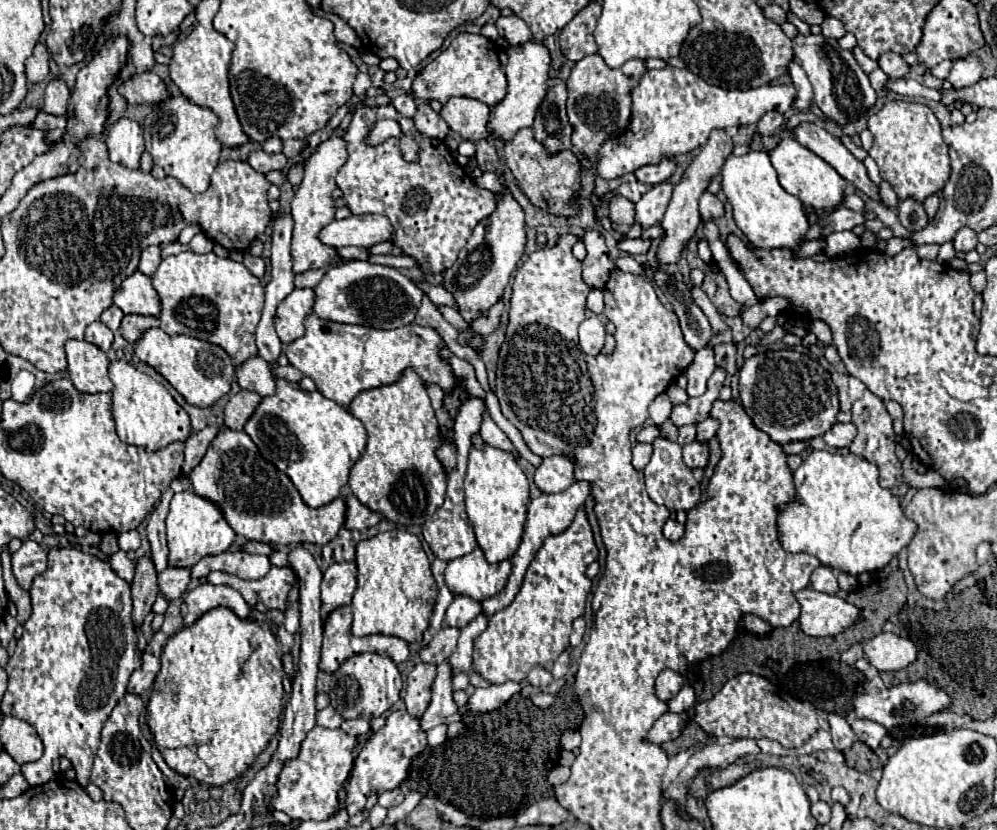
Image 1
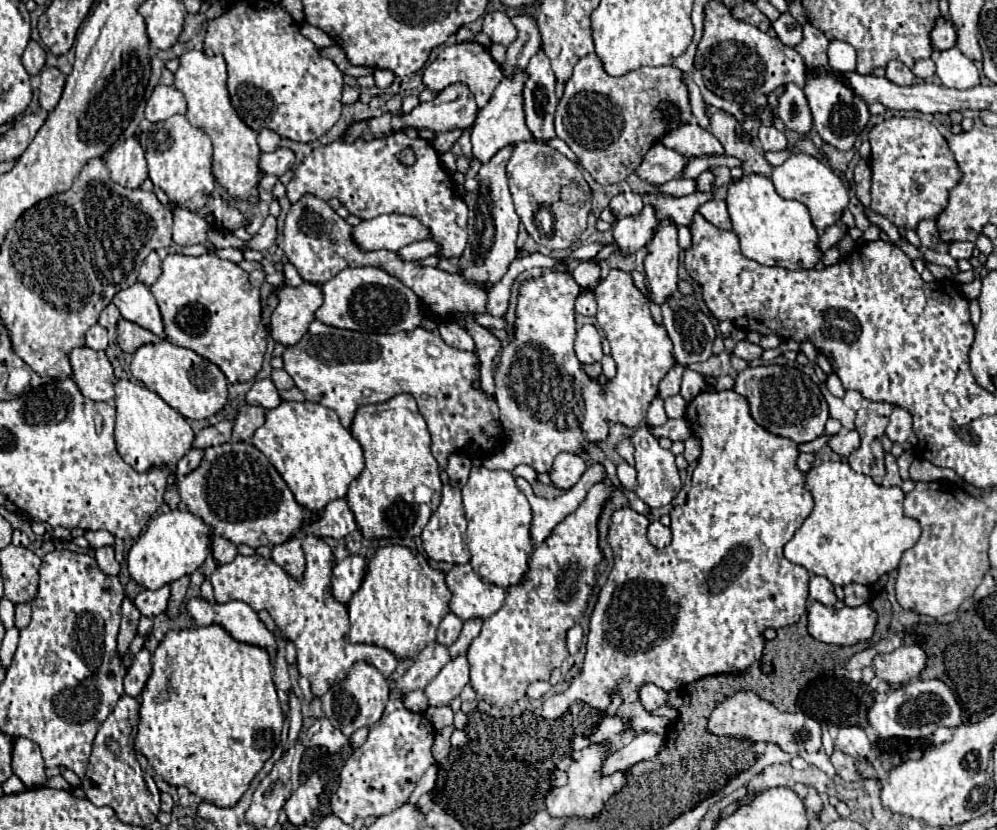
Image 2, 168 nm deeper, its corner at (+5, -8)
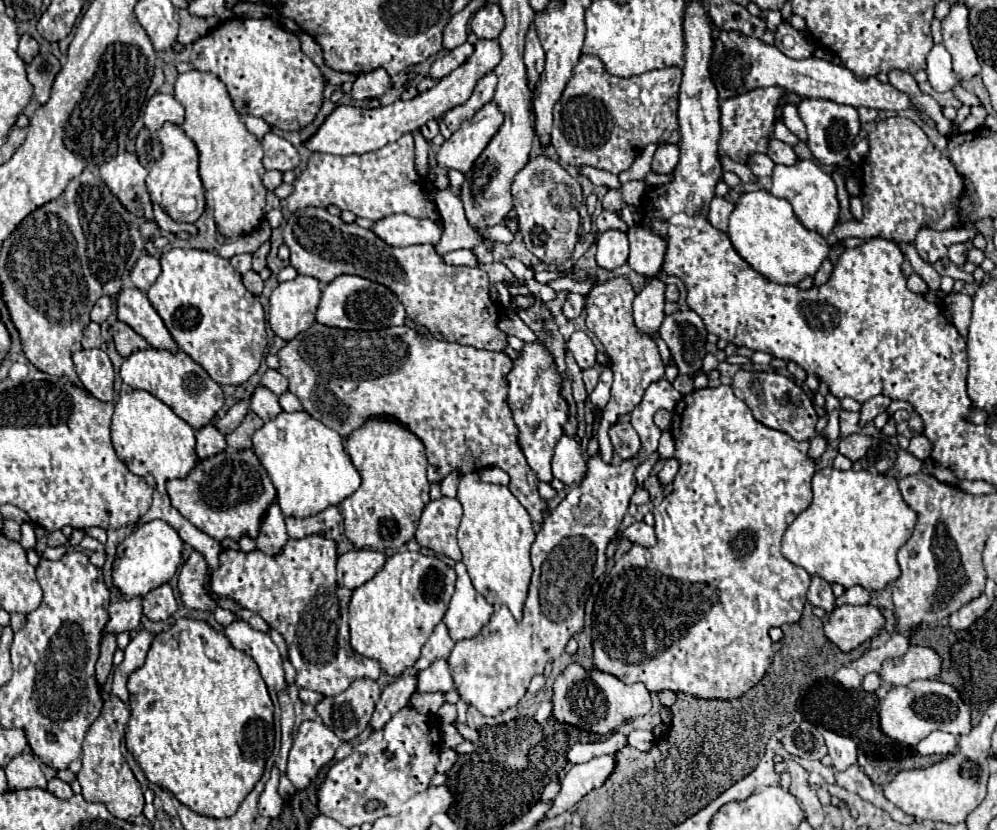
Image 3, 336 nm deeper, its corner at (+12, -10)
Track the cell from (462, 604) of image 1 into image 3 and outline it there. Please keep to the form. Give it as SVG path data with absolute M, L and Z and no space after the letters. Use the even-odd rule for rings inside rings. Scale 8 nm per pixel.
M440 622L440 624L436 626L436 630L430 634L428 642L424 644L422 656L420 656L420 660L414 664L414 668L416 668L416 670L424 670L424 668L428 668L436 658L448 658L448 654L452 652L452 646L454 646L454 640L450 638L448 628L444 626L444 622Z

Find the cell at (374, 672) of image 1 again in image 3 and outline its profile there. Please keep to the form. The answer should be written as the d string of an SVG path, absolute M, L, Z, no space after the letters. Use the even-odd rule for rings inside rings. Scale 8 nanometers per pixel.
M360 678L344 692L318 702L316 712L340 740L352 740L370 724L376 698L380 698L380 686L370 678Z

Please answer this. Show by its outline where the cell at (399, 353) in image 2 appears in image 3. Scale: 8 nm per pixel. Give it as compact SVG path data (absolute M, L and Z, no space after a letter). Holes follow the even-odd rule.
M312 324L300 332L284 348L278 350L278 372L288 378L288 390L302 402L302 408L328 428L348 438L372 414L388 414L406 424L424 444L428 458L428 478L440 482L448 472L474 472L488 466L498 466L510 474L512 494L528 510L534 522L544 518L544 500L538 494L538 478L526 464L518 446L518 430L506 406L506 372L512 360L502 352L476 350L446 340L436 340L432 334L420 334L412 326L384 328L380 332L354 332Z

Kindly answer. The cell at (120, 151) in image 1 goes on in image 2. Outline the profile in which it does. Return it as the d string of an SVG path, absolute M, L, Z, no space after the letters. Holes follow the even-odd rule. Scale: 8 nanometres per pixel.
M127 138L109 150L105 164L111 172L111 180L125 188L139 188L147 178L145 152L135 138Z

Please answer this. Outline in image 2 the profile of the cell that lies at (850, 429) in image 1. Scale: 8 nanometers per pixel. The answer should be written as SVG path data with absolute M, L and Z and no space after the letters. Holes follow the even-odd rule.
M857 430L839 432L839 434L831 436L829 446L831 446L831 450L835 450L839 456L849 456L851 452L855 452L855 450L859 448L859 434L857 434Z

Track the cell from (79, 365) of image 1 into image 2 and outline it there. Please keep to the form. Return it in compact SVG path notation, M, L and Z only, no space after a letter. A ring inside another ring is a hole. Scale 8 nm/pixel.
M85 346L75 348L71 352L71 366L73 366L73 380L77 382L85 398L91 398L95 402L107 402L115 396L113 366L105 356L105 352L97 352Z

